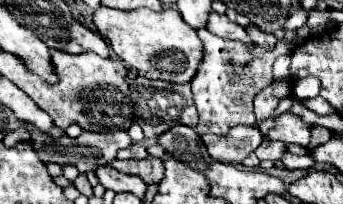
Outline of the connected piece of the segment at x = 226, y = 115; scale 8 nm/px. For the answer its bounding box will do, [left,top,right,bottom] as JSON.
[191,27,305,135]

